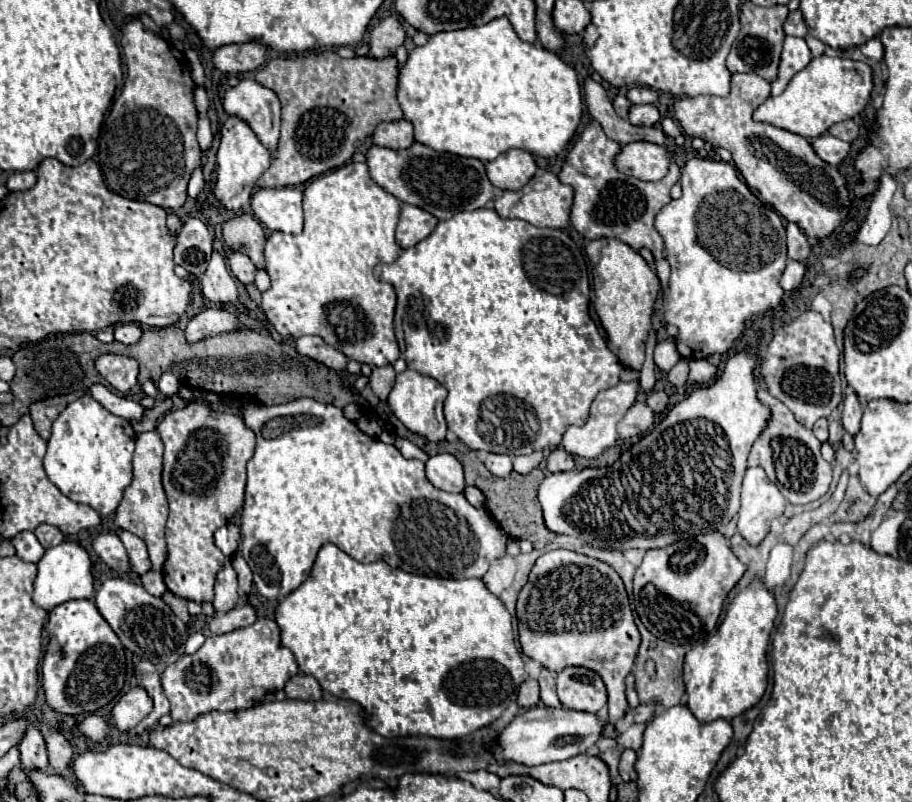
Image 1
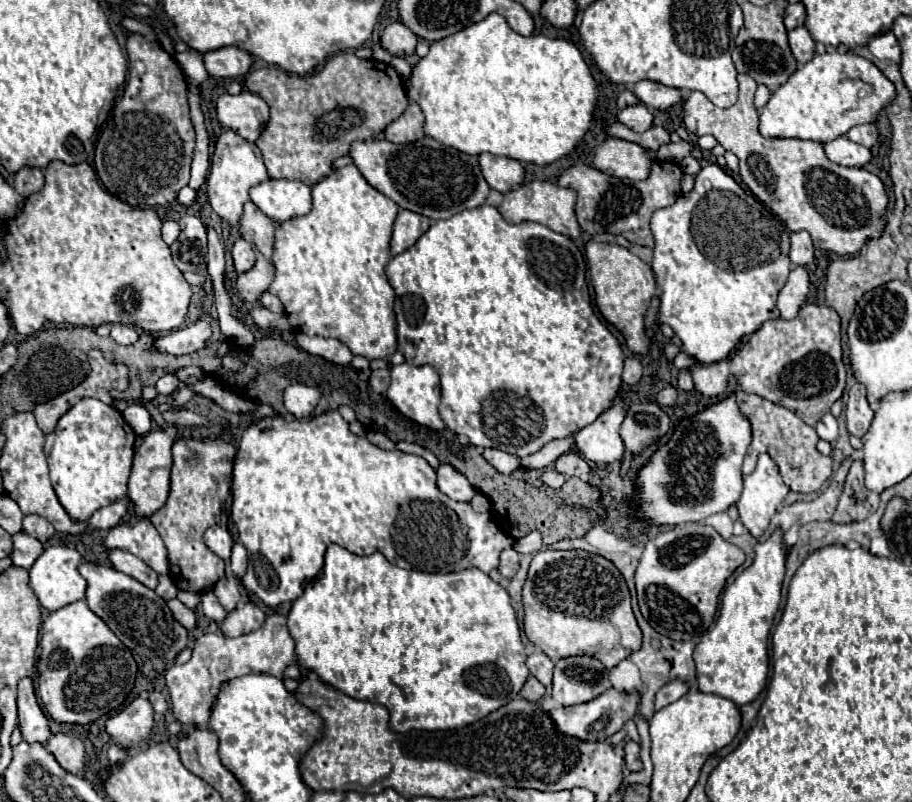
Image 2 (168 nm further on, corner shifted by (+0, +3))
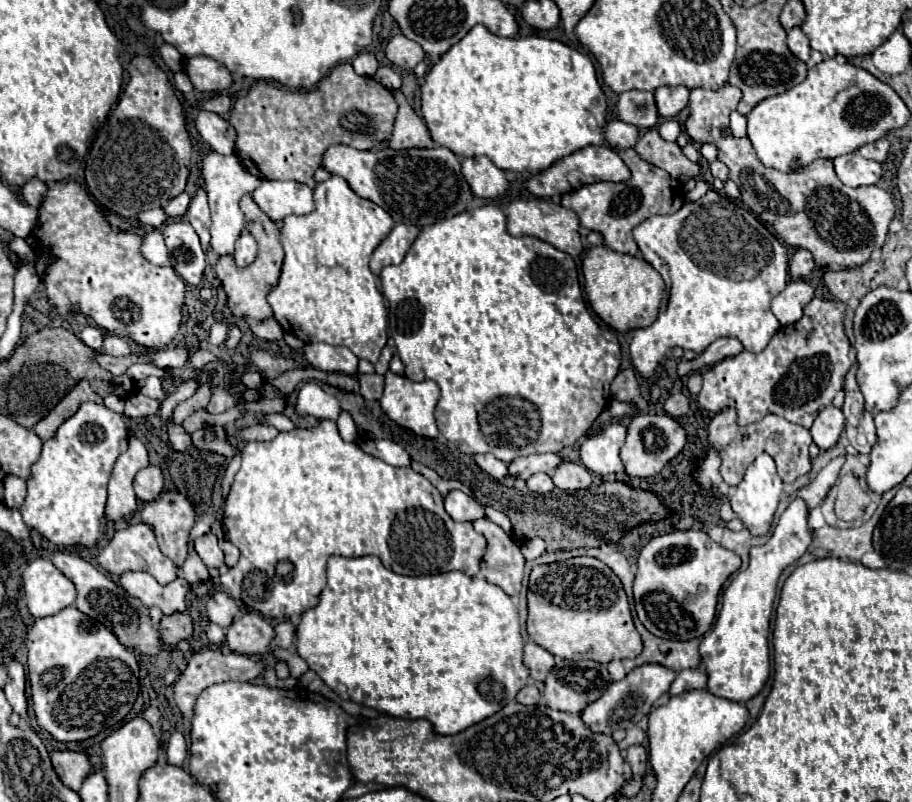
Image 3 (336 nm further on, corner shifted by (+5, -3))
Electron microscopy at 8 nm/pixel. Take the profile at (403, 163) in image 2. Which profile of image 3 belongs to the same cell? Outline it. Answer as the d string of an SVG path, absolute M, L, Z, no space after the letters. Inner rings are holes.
M330 146L324 152L324 168L346 178L348 186L366 200L384 208L394 222L426 228L440 218L452 218L470 208L474 194L464 180L462 162L448 148L408 148L408 150L356 150L350 146Z

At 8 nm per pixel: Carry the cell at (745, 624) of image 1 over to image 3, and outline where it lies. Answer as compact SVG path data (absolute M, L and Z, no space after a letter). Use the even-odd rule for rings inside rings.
M792 500L782 512L772 538L764 546L754 546L750 550L750 566L744 572L736 572L730 578L728 588L722 596L722 610L716 624L700 642L700 658L704 672L708 676L708 692L732 702L748 702L766 684L770 676L770 654L768 654L768 634L770 616L776 598L776 582L786 566L796 562L810 546L812 532L806 526L808 510L802 500Z

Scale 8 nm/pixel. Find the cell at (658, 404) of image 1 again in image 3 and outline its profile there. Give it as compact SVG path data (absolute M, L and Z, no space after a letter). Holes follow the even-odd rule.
M674 392L664 400L664 410L674 418L682 416L688 412L688 398L682 392Z

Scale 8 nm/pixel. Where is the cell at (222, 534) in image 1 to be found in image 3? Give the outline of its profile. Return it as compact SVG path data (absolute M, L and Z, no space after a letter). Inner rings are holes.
M212 532L200 536L194 544L198 556L202 558L202 562L210 568L210 570L218 570L224 564L224 552L220 548L220 538Z

